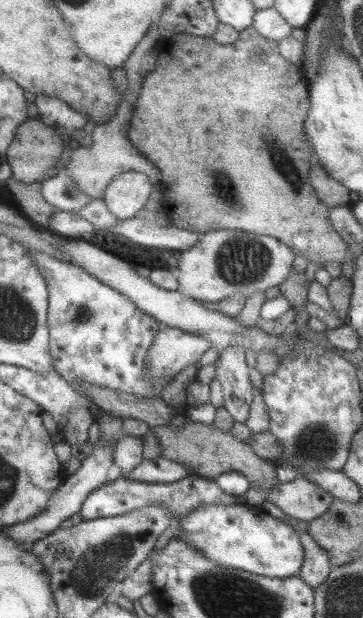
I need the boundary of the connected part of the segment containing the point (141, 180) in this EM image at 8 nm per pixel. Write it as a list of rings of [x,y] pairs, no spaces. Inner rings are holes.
[[[122,172],[104,189],[102,200],[118,220],[134,217],[150,196],[152,183],[142,172]]]

